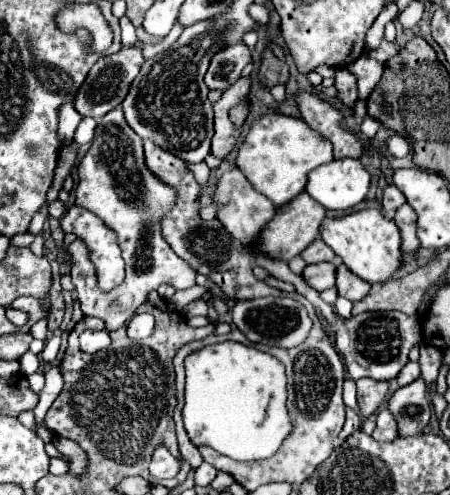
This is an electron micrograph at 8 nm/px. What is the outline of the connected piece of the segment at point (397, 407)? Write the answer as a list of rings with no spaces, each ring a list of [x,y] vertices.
[[[418,378],[412,384],[398,388],[388,400],[388,410],[396,420],[398,436],[408,438],[408,436],[422,434],[432,414],[430,402],[426,398],[424,380]]]

